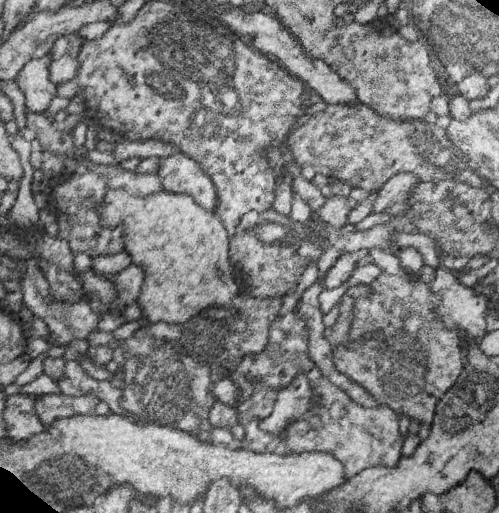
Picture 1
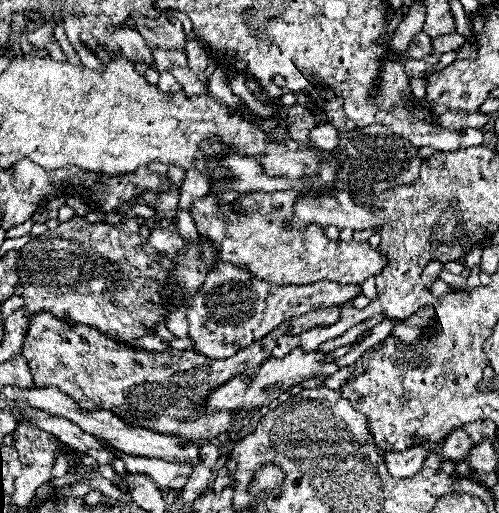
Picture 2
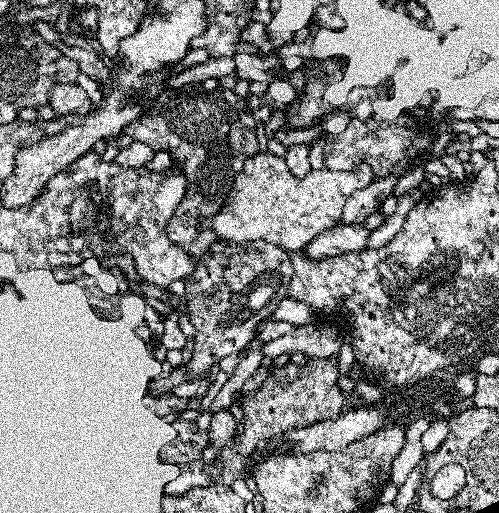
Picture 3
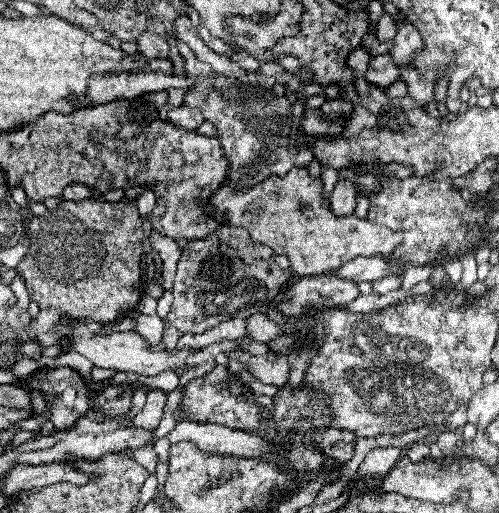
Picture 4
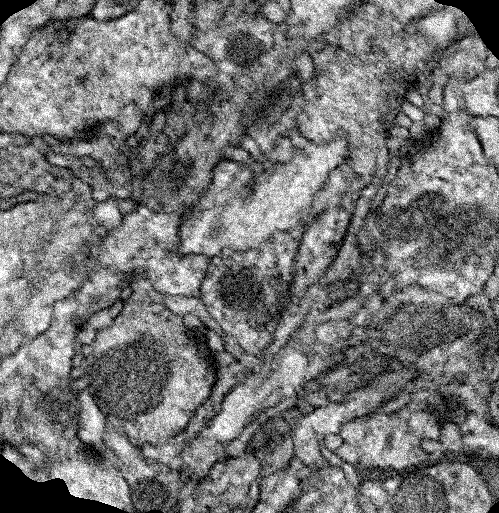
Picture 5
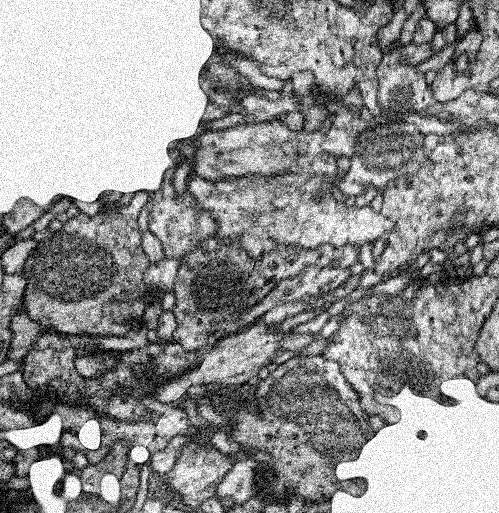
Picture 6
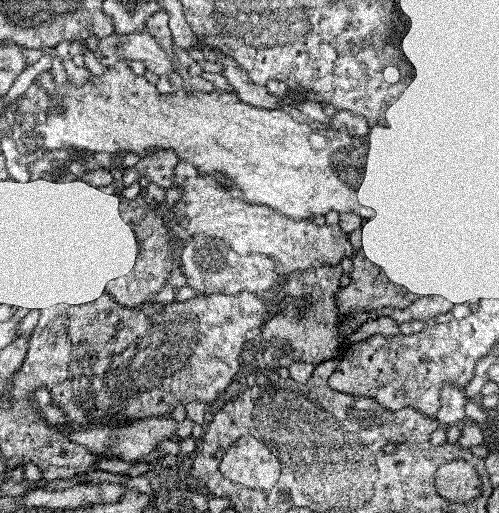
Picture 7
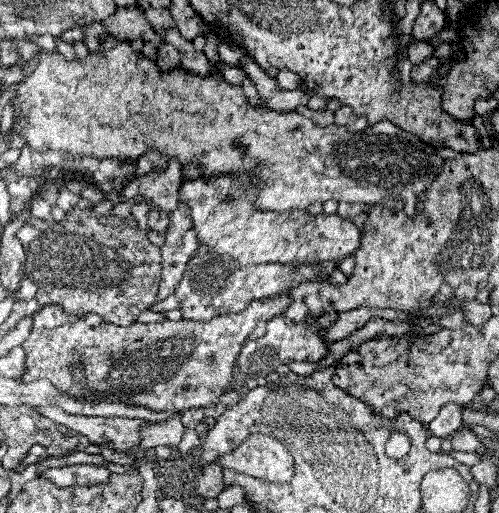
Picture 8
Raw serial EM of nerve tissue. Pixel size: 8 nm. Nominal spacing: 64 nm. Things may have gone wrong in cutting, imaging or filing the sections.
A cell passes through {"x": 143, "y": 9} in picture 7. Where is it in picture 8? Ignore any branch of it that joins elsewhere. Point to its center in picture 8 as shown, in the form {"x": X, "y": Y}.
{"x": 126, "y": 0}

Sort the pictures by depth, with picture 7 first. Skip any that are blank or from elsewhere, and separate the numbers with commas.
7, 8, 2, 6, 5, 4, 3, 1

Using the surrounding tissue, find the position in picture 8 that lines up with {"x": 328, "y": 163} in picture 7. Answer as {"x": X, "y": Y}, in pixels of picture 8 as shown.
{"x": 331, "y": 156}

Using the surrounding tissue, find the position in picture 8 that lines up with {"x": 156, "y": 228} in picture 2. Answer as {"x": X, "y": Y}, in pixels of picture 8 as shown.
{"x": 157, "y": 214}

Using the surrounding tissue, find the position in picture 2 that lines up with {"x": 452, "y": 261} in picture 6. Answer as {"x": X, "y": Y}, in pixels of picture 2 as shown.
{"x": 453, "y": 268}

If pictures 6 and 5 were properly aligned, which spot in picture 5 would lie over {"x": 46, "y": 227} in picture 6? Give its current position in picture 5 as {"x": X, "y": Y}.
{"x": 83, "y": 368}

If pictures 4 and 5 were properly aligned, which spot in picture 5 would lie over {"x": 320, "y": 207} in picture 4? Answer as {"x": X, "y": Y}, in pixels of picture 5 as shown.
{"x": 264, "y": 171}

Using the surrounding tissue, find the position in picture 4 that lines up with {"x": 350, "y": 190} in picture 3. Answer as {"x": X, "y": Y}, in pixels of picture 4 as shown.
{"x": 375, "y": 246}

